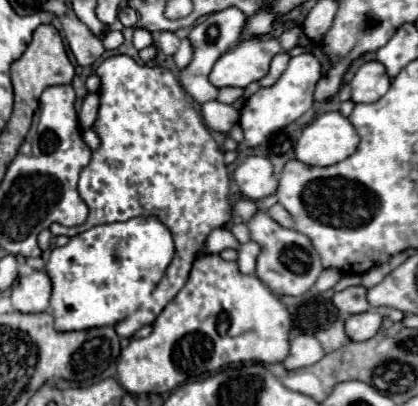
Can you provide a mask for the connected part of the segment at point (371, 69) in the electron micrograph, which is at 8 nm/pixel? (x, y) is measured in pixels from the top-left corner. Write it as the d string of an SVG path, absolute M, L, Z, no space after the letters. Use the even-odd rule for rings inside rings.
M377 60L365 62L351 80L351 100L359 102L377 102L389 90L391 78L385 72L385 66Z

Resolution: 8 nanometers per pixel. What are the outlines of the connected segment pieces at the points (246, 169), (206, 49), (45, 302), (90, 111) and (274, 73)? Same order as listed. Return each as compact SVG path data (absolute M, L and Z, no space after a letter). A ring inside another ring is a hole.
M249 156L245 162L241 162L233 172L233 180L237 182L239 190L251 200L271 196L277 190L273 164L261 156Z
M225 8L225 10L219 10L215 14L209 14L201 24L197 24L191 34L189 34L189 40L193 44L193 60L191 64L181 70L181 76L179 76L179 82L181 86L187 90L189 96L193 96L193 100L197 100L197 104L203 104L203 102L209 102L209 100L215 100L217 98L217 88L209 82L209 72L215 64L215 60L227 52L231 46L237 44L237 40L241 38L243 34L243 28L245 28L245 22L247 22L247 16L237 10L237 8Z
M33 272L17 280L11 290L11 302L17 312L45 312L49 308L51 280L45 272Z
M87 94L79 112L79 124L81 128L89 128L93 126L95 118L97 118L97 108L99 108L99 98L97 94Z
M287 52L277 54L271 61L267 76L259 80L260 86L271 86L271 84L275 84L277 78L285 72L285 68L287 68L287 64L289 64L289 58L291 58L291 56L289 56Z

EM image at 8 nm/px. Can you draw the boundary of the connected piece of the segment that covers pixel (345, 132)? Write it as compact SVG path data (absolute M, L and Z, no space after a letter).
M325 112L315 118L296 141L297 160L309 166L331 166L349 158L359 144L359 136L341 112Z

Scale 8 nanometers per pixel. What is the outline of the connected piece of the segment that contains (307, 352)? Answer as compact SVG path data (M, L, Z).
M299 334L291 340L291 350L289 350L289 356L283 360L283 366L287 370L297 370L319 362L323 356L325 356L325 350L313 334Z

